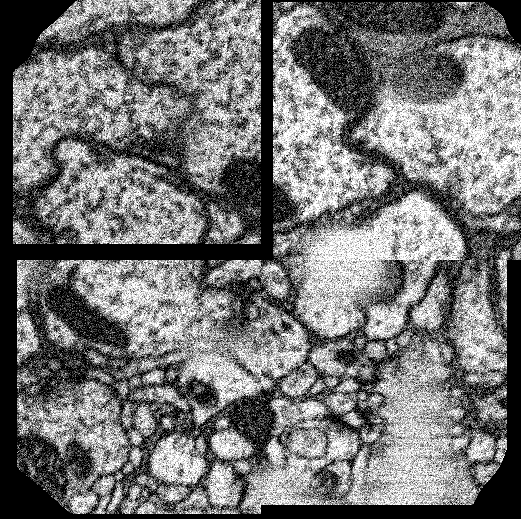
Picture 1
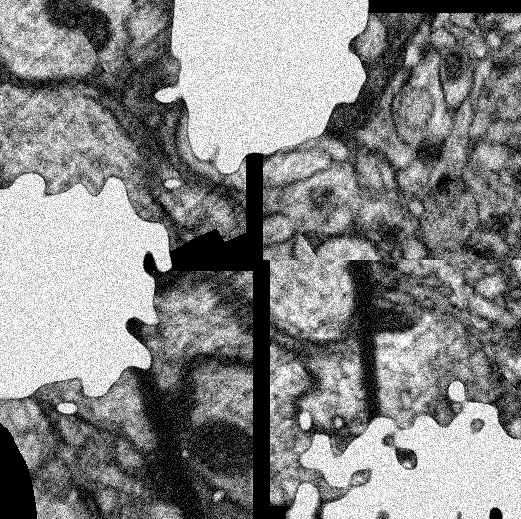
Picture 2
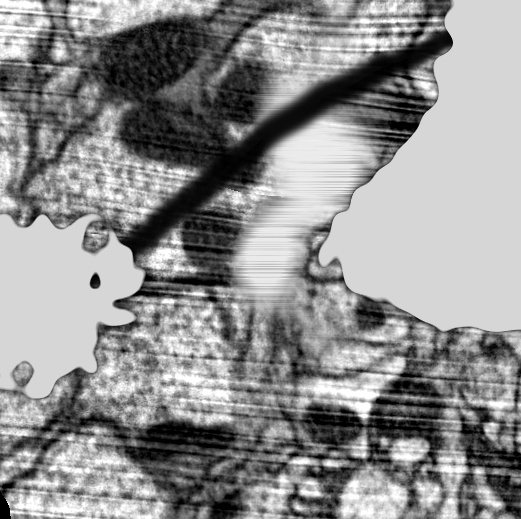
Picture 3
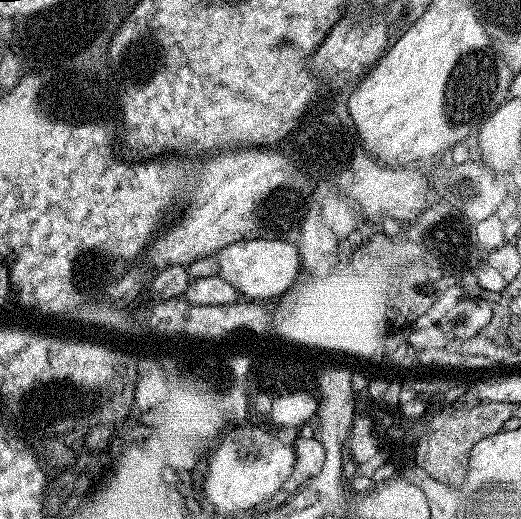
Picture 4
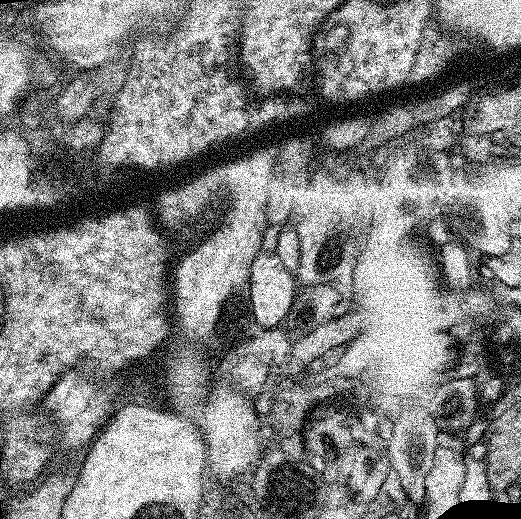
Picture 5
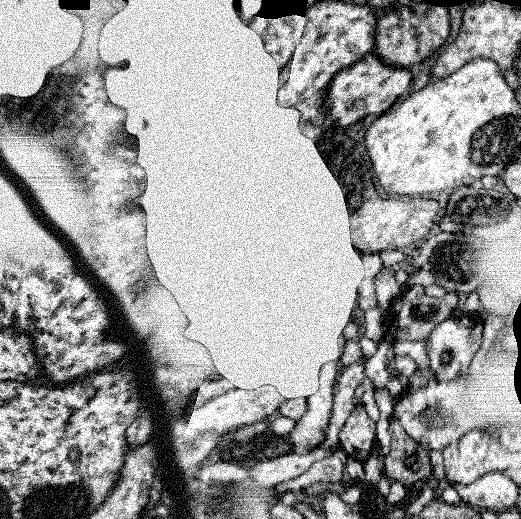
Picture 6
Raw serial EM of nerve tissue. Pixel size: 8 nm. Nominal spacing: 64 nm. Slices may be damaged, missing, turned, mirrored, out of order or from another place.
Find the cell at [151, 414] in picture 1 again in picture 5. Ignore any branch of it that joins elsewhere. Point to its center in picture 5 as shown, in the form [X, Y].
[478, 148]

